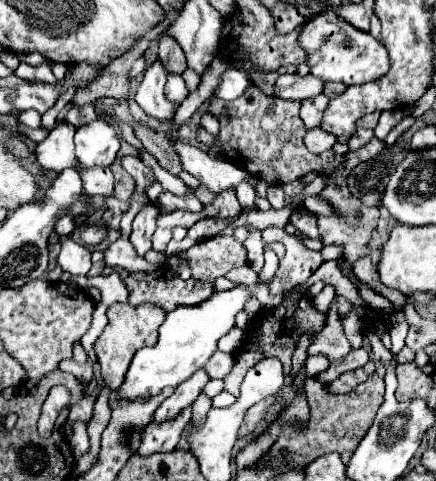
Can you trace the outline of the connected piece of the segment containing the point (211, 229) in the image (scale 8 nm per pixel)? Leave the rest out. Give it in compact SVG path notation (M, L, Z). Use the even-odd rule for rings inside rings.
M207 218L207 220L199 220L197 224L193 224L189 228L189 234L187 238L183 238L181 242L175 242L171 240L169 246L167 246L167 256L171 256L175 250L187 250L191 248L193 244L197 242L203 242L203 240L209 240L213 238L217 232L221 232L225 226L229 226L233 222L233 218L229 220L215 220L215 218Z

